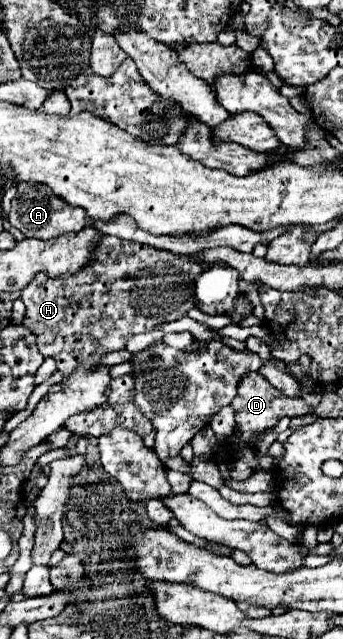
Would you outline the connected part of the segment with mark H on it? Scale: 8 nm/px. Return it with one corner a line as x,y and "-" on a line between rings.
104,236
104,240
100,242
100,246
96,248
98,254
94,254
94,262
88,264
84,270
80,270
78,274
66,274
66,276
60,276
60,278
44,278
44,274
40,274
40,278
36,278
36,282
32,282
32,286
24,288
22,290
22,302
26,304
26,316
24,316
24,326
28,326
36,338
38,338
38,350
44,358
54,358
56,360
56,368
58,372
62,372
64,376
70,376
78,366
84,366
84,368
90,368
92,364
96,364
104,354
108,352
114,352
114,350
122,350
126,346
126,340
132,338
134,334
142,334
142,332
150,332
154,330
158,324
162,322
172,322
172,320
178,320
182,318
190,308
194,308
194,280
196,276
202,272
202,266
198,262
192,262
192,260
182,260
182,258
174,258
170,260
172,256
168,256
168,260
164,258
164,252
162,250
156,250
156,248
150,248
146,244
138,244
138,242
128,242
128,240
120,240
116,236

